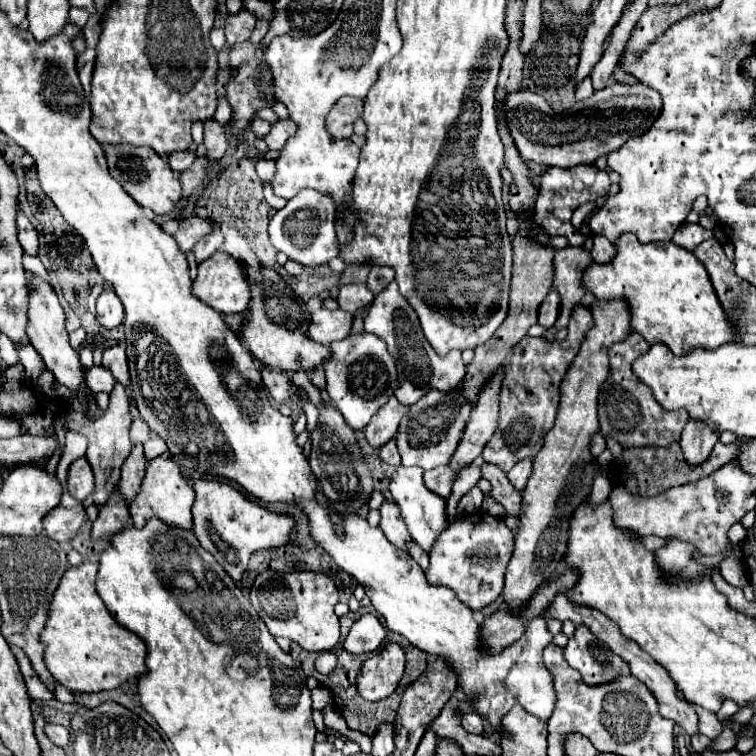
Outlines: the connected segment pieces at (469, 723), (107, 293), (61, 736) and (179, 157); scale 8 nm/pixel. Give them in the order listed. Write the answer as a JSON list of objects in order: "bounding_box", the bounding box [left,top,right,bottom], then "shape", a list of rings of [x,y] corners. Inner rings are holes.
[{"bounding_box":[460,712,484,734],"shape":[[[466,712],[466,714],[462,714],[460,720],[462,720],[462,728],[466,732],[472,732],[472,734],[482,734],[484,732],[484,722],[476,712]]]},{"bounding_box":[96,288,124,330],"shape":[[[106,288],[96,300],[96,318],[104,330],[114,330],[124,320],[122,302],[112,288]]]},{"bounding_box":[46,724,70,746],"shape":[[[48,724],[46,726],[46,734],[48,734],[48,738],[54,742],[54,744],[58,744],[58,746],[68,746],[68,742],[70,742],[70,732],[68,732],[68,728],[66,726],[60,726],[60,724]]]},{"bounding_box":[168,150,196,172],"shape":[[[184,150],[184,152],[174,152],[168,156],[168,164],[174,172],[184,172],[192,166],[192,162],[196,160],[196,154],[190,152],[190,150]]]}]

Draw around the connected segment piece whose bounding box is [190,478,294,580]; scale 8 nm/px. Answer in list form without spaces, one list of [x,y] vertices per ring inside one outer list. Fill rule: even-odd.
[[[190,478],[190,484],[196,492],[196,500],[192,506],[194,516],[194,534],[204,550],[208,550],[218,564],[230,574],[230,578],[240,580],[246,570],[248,558],[256,550],[264,550],[270,546],[282,546],[294,520],[290,514],[270,512],[256,502],[248,500],[242,492],[238,492],[232,484],[208,480],[208,478]]]

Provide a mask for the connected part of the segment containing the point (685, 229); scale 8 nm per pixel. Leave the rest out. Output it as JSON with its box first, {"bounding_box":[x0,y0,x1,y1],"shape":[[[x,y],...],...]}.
{"bounding_box":[672,222,712,252],"shape":[[[686,222],[682,228],[676,230],[672,242],[674,242],[676,246],[682,246],[682,248],[688,250],[688,252],[694,252],[694,246],[702,244],[702,242],[708,240],[708,238],[712,238],[712,230],[706,230],[706,228],[702,228],[700,224],[688,224],[688,222]]]}

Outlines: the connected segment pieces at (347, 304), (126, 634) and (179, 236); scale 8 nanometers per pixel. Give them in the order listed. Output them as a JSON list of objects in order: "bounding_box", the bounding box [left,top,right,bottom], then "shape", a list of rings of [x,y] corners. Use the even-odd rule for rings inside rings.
[{"bounding_box":[338,284,374,314],"shape":[[[344,284],[344,286],[340,286],[338,304],[342,310],[354,314],[358,308],[370,304],[372,298],[374,298],[374,294],[370,292],[370,288],[366,284]]]},{"bounding_box":[42,560,146,692],"shape":[[[84,560],[78,568],[68,568],[50,602],[50,618],[42,632],[46,644],[44,662],[52,676],[72,692],[102,692],[120,688],[130,678],[146,674],[146,642],[120,626],[98,596],[94,582],[98,564]]]},{"bounding_box":[174,214,212,252],"shape":[[[192,214],[180,222],[180,228],[176,230],[174,238],[178,242],[178,248],[182,252],[188,252],[198,240],[202,240],[210,232],[212,232],[212,220]]]}]

